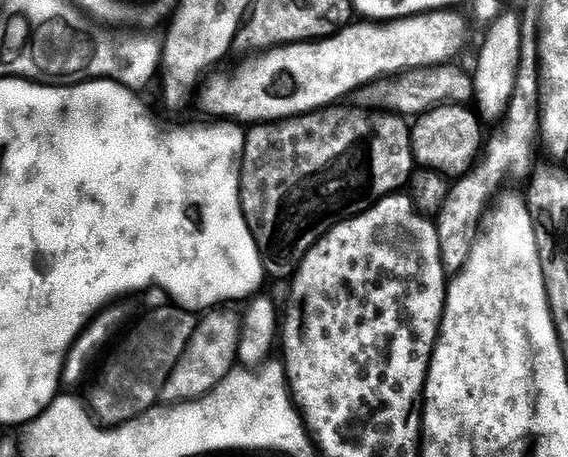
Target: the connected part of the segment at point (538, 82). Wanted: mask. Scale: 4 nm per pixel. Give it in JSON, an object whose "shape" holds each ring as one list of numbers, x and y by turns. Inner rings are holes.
{"shape":[[524,37,521,44,521,60,517,68,517,84,513,88,513,96,507,105,507,112,498,123,499,131,492,138,490,135,485,146,485,153,478,159,477,164,452,185,449,200,445,200,445,208,441,208,437,215,439,234,445,234,445,236,459,234,463,228,467,228,469,224,475,222,477,214,483,214,479,210,479,200,489,200,494,203,497,198,496,193,511,177,525,177,524,179,526,179,532,173,531,161,535,158,535,146,537,150,541,142,539,118,543,80,539,60,539,43,538,37]]}

